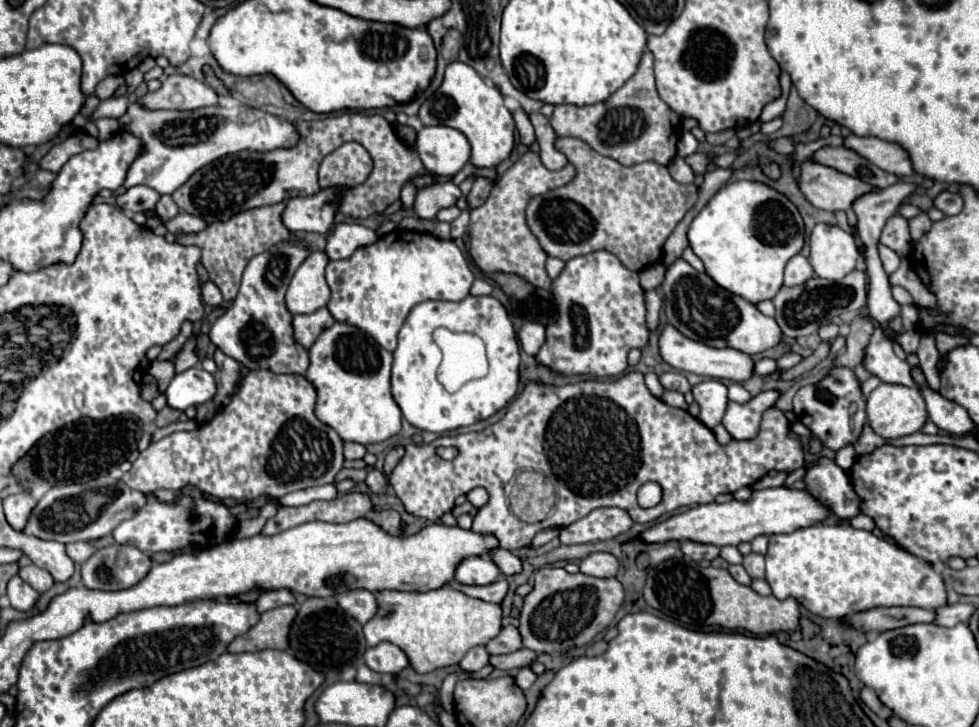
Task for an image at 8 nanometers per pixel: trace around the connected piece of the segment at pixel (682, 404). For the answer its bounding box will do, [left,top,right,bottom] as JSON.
[662,390,689,410]

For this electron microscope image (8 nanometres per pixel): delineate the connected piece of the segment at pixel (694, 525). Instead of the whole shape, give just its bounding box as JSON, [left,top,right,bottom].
[638,488,830,548]

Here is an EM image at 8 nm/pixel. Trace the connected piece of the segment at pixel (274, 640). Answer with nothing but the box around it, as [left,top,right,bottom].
[228,606,296,652]

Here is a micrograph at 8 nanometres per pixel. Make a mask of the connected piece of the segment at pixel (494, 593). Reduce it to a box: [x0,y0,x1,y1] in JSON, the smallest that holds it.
[450,578,508,604]

